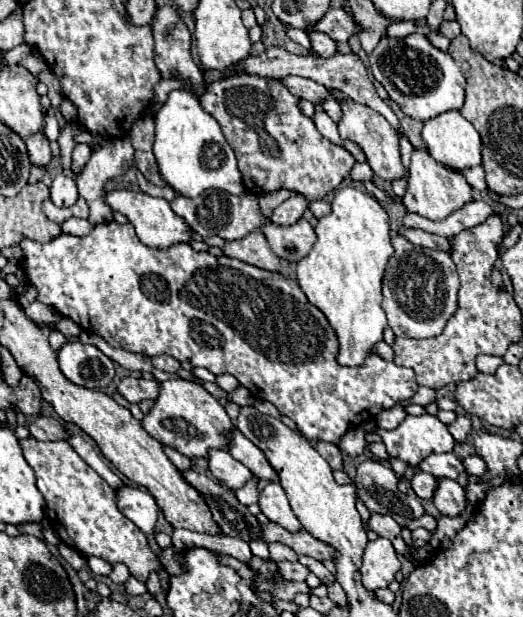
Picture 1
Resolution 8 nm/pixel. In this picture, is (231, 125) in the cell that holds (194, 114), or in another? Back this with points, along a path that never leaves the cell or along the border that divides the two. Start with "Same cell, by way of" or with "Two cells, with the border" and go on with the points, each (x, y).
Two cells, with the border (198, 93), (200, 105), (204, 108), (204, 111), (210, 113), (218, 121), (226, 141), (234, 150), (237, 157), (237, 166), (243, 179)

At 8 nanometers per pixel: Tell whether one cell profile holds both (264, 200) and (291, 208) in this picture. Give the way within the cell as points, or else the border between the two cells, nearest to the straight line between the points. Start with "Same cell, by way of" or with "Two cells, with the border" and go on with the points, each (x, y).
Two cells, with the border (269, 220), (274, 209), (286, 201), (286, 199), (289, 199), (294, 193)

